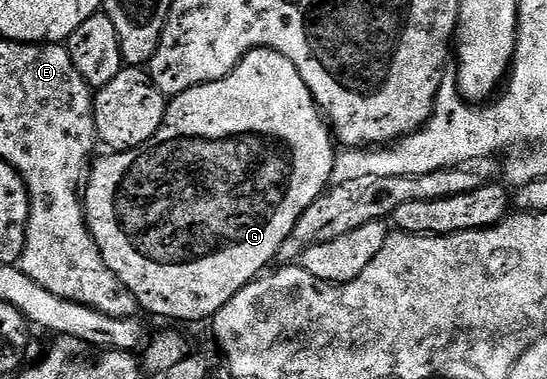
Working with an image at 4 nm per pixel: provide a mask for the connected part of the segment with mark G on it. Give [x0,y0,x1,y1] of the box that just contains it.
[84,48,336,320]

